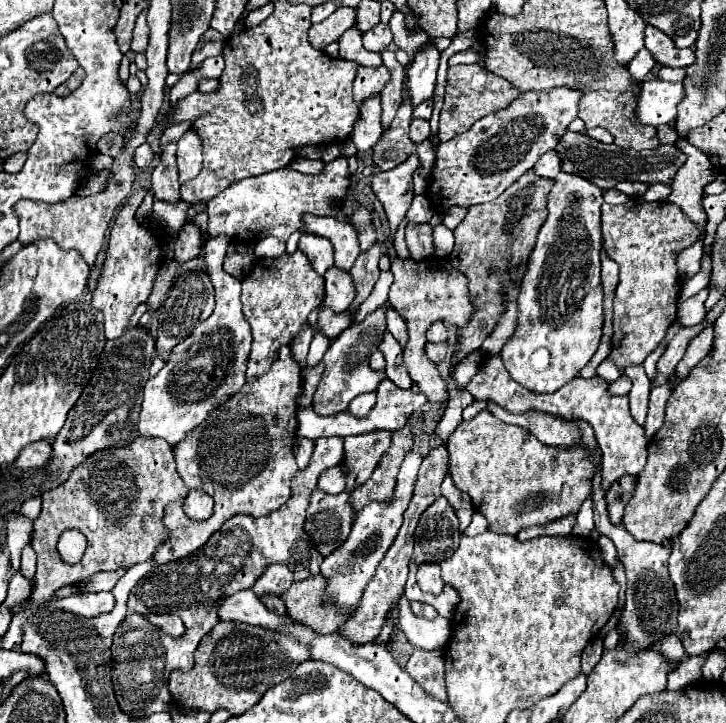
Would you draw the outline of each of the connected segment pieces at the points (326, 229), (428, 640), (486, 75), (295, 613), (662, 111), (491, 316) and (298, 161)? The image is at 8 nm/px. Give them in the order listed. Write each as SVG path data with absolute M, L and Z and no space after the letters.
M303 215L305 229L315 235L323 235L331 239L335 247L335 265L343 269L345 273L351 271L351 265L359 257L359 241L355 235L355 229L347 223L339 223L335 217L315 217L315 215Z
M401 595L399 603L399 627L407 635L409 643L426 651L443 651L449 639L449 621L435 617L431 621L419 619L411 613L410 602Z
M481 65L449 67L447 85L445 85L445 101L443 101L441 119L439 119L439 141L453 139L457 133L471 129L471 125L479 121L481 117L495 113L499 109L505 109L507 105L511 105L511 101L519 97L521 93L509 81L503 81L503 77L487 71Z
M311 575L303 581L295 581L289 591L281 595L287 607L287 615L311 627L319 635L337 631L347 621L347 611L333 607L325 597L327 579L323 575Z
M645 81L637 99L637 121L645 125L673 123L677 117L677 105L683 99L683 85L671 81Z
M529 171L517 183L513 183L507 193L499 195L499 199L469 207L467 217L453 231L455 249L449 255L449 263L465 273L469 281L469 297L475 307L471 321L465 327L457 329L459 347L457 353L451 357L453 365L475 353L483 345L485 337L491 333L491 327L499 321L505 303L505 299L501 297L501 289L507 285L511 271L517 269L517 265L523 265L523 261L529 259L529 253L535 247L537 233L547 219L547 195L551 187L553 179L543 179Z
M295 157L295 161L289 163L291 169L299 171L299 173L305 173L305 175L315 175L319 173L319 169L323 169L323 161L311 161L311 159L303 159L303 157Z

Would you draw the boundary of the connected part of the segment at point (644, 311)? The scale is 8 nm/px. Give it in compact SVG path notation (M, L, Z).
M629 199L625 205L603 203L601 225L603 249L619 265L609 359L623 371L629 365L643 363L645 357L661 343L667 327L675 321L681 293L677 255L693 245L705 231L697 223L689 221L679 205L667 201L637 205L635 199Z

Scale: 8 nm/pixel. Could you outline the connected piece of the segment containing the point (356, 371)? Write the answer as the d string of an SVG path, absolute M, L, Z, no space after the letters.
M387 303L381 305L373 313L369 313L361 323L349 325L337 339L331 341L329 351L323 357L323 363L325 363L323 383L317 387L317 391L313 395L313 411L317 415L325 417L325 415L337 415L341 411L349 411L351 415L365 417L373 409L375 393L369 392L376 391L379 383L387 376L384 371L375 372L369 369L369 358L377 351L383 332L387 329L387 307L389 307Z

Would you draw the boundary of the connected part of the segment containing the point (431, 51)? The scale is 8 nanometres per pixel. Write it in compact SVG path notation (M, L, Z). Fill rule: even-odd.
M427 47L425 51L415 55L413 65L407 71L407 95L413 107L433 99L437 67L439 67L439 51L435 47Z

